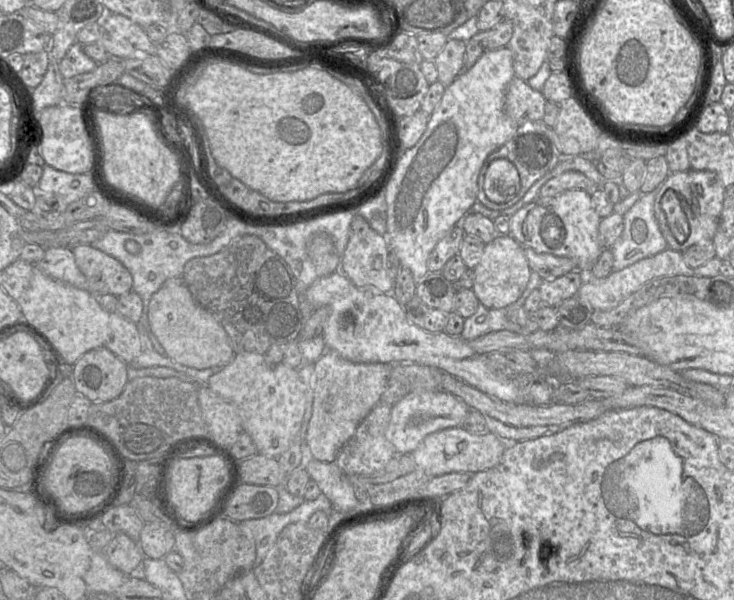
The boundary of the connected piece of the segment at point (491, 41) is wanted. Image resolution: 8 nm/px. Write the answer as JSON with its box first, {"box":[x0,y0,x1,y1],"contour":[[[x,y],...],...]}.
{"box":[464,19,513,70],"contour":[[[506,19],[489,30],[479,31],[466,42],[464,70],[473,67],[483,54],[506,47],[512,34],[513,24]]]}

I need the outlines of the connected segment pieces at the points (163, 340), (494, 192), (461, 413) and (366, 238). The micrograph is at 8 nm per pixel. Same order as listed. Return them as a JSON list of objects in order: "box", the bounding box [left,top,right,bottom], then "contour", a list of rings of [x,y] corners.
[{"box":[148,277,235,369],"contour":[[[182,277],[167,279],[152,296],[148,308],[152,332],[169,358],[195,369],[224,367],[235,357],[230,339],[217,318],[194,299]]]},{"box":[484,158,520,204],"contour":[[[497,158],[489,165],[484,176],[484,192],[496,204],[510,201],[520,190],[520,176],[512,162]]]},{"box":[385,390,470,454],"contour":[[[412,390],[392,406],[385,436],[397,454],[412,453],[429,434],[461,426],[470,411],[463,400],[445,390]]]},{"box":[340,216,393,295],"contour":[[[355,216],[350,225],[350,238],[341,257],[340,271],[361,291],[380,295],[393,289],[393,280],[387,272],[389,244],[386,235],[374,231],[365,218]]]}]

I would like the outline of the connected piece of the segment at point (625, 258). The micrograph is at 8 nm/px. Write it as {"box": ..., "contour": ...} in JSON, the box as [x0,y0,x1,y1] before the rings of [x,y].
{"box":[611,187,668,271],"contour":[[[659,187],[645,193],[623,215],[623,231],[611,246],[612,271],[653,256],[668,248],[654,214],[654,200]]]}

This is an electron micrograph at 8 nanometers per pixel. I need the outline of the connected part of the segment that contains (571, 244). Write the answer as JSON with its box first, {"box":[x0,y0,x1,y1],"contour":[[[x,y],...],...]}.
{"box":[509,189,601,274],"contour":[[[571,189],[553,197],[539,197],[525,205],[510,217],[509,234],[521,245],[538,253],[568,257],[576,261],[584,274],[601,254],[598,228],[601,218],[596,213],[590,193],[583,189]]]}

